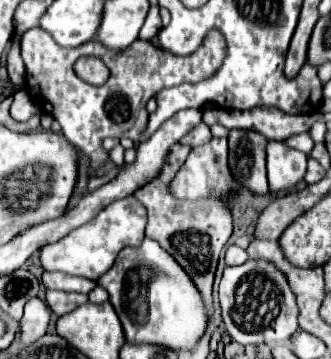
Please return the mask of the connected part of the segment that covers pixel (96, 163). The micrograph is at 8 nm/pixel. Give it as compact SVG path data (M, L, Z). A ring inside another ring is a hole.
M35 27L22 35L21 56L25 62L25 88L29 96L39 96L39 108L61 124L63 136L89 158L91 170L97 172L109 160L109 154L105 154L103 148L103 140L109 136L139 140L141 128L145 128L145 120L149 118L145 112L145 102L161 88L211 76L221 66L225 56L225 40L221 40L217 32L211 32L209 40L205 40L201 46L201 52L187 58L163 52L145 40L135 40L131 48L119 54L101 48L97 40L81 44L81 48L61 48L45 30ZM81 56L95 56L105 62L111 76L103 86L91 86L77 78L73 64ZM135 126L137 132L133 132Z

